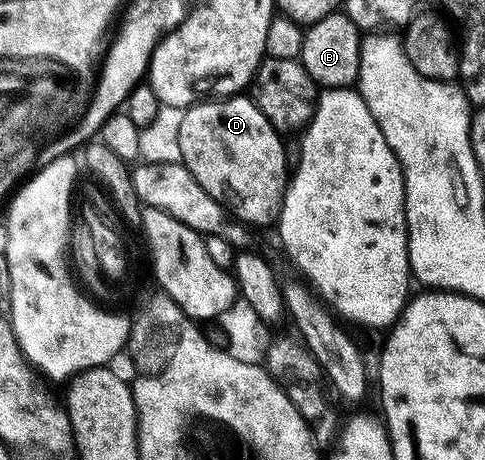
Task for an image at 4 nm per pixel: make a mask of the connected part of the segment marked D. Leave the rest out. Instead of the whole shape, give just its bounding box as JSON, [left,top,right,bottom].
[179,95,289,227]

